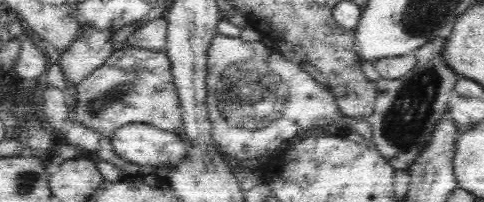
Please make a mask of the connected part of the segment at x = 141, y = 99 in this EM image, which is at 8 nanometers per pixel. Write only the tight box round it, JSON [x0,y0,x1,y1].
[73,47,183,139]

